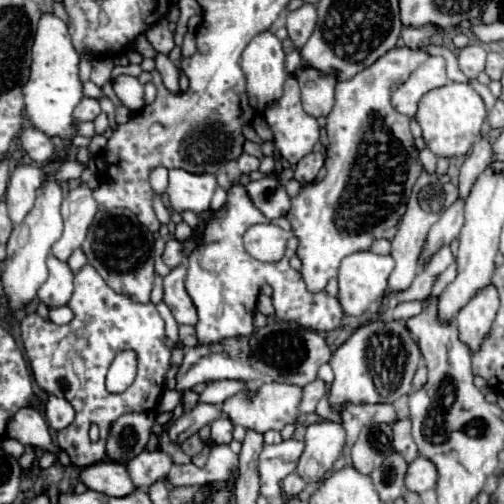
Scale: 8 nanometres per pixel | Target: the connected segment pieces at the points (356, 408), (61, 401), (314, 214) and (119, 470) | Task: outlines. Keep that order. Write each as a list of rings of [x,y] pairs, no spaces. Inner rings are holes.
[[[345,404],[339,414],[343,418],[343,428],[347,430],[347,446],[343,450],[343,456],[335,462],[333,470],[339,470],[341,466],[345,466],[349,448],[353,446],[359,430],[365,424],[375,424],[375,422],[393,424],[399,418],[395,408],[389,406],[389,404]]]
[[[49,396],[47,404],[45,404],[45,416],[47,416],[49,426],[59,432],[59,430],[67,428],[75,420],[75,410],[65,398]]]
[[[393,48],[385,56],[381,56],[373,66],[355,74],[355,78],[337,84],[335,90],[337,102],[331,114],[327,116],[327,138],[329,138],[329,148],[325,158],[327,176],[323,178],[323,182],[315,186],[307,186],[301,190],[299,196],[291,198],[291,210],[287,214],[287,220],[293,226],[293,234],[299,238],[297,256],[303,262],[301,274],[311,292],[323,290],[327,282],[337,276],[339,264],[345,256],[359,250],[369,250],[373,240],[391,238],[397,230],[411,188],[423,166],[419,162],[419,152],[413,144],[409,118],[399,114],[391,106],[391,94],[425,60],[427,54],[423,50],[411,52],[409,48]]]
[[[97,462],[85,466],[81,468],[79,480],[95,492],[103,492],[107,496],[117,496],[117,498],[127,496],[135,490],[127,470],[117,462]]]

